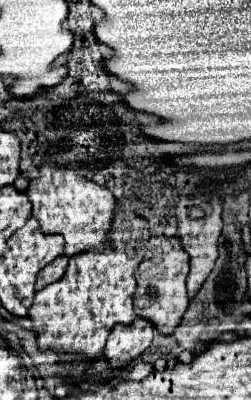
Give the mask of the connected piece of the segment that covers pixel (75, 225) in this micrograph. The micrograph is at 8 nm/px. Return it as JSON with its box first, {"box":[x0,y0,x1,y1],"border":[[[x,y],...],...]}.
{"box":[26,162,114,256],"border":[[[42,162],[38,168],[38,178],[28,184],[26,196],[32,202],[32,216],[38,218],[42,232],[64,236],[66,256],[90,248],[102,248],[106,244],[106,232],[110,230],[114,212],[114,196],[106,186],[84,178],[72,166]]]}

